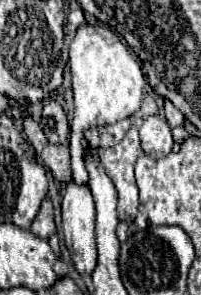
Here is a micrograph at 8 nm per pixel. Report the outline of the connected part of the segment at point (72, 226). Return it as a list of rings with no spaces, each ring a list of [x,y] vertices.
[[[69,181],[63,189],[63,231],[65,231],[65,243],[71,251],[73,263],[81,275],[89,275],[97,261],[97,249],[95,249],[95,207],[93,197],[89,191],[89,185],[77,185],[75,181]]]

